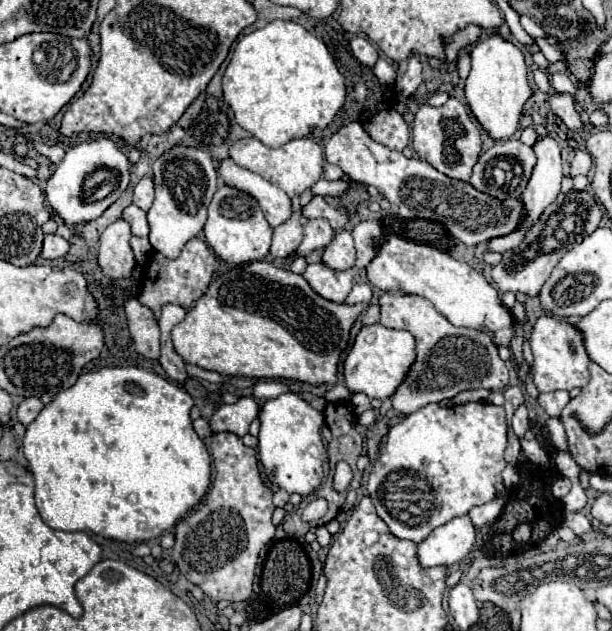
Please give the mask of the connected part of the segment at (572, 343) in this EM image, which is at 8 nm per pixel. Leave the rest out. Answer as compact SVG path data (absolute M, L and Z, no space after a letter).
M550 313L540 315L532 327L530 345L534 353L532 373L539 393L570 391L574 387L584 387L590 381L590 371L588 371L590 357L584 347L582 331L574 323L568 323L564 317L554 317Z

